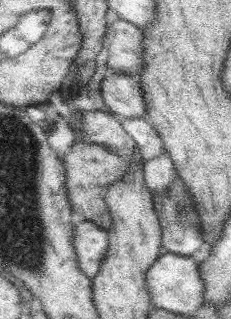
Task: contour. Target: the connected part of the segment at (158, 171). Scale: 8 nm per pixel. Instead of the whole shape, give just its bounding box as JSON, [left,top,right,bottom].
[142,148,176,195]

